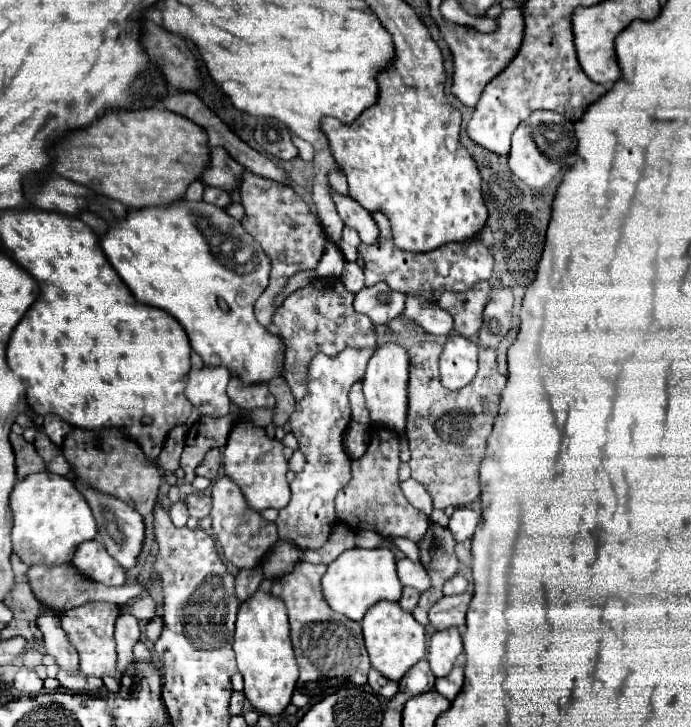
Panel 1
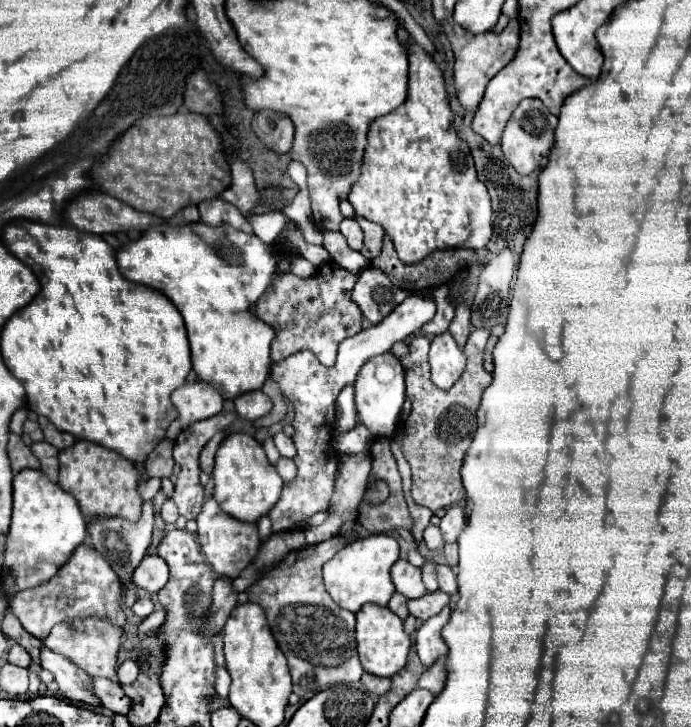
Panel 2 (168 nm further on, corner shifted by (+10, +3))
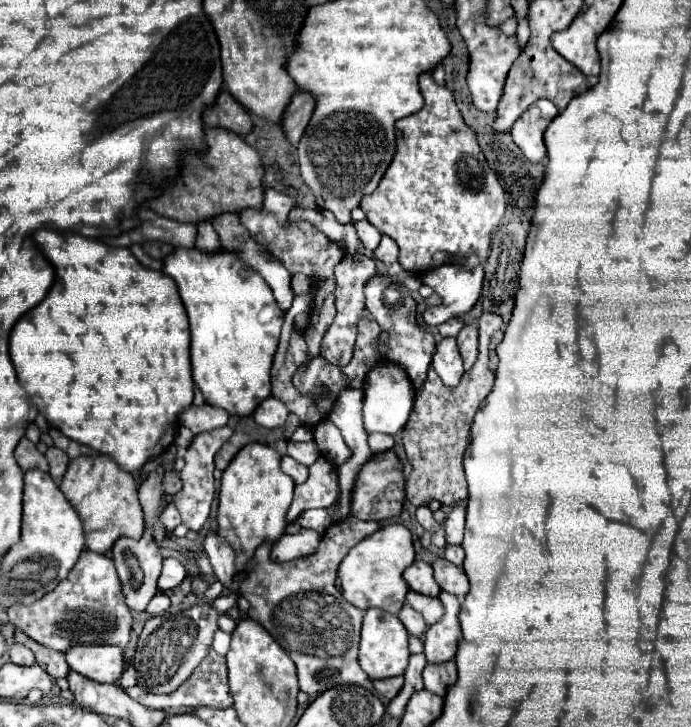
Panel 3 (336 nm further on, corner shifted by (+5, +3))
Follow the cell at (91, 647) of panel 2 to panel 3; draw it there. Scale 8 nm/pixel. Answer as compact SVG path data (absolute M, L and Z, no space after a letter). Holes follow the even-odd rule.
M73 644L65 652L71 670L97 682L117 682L125 670L123 650L109 644Z

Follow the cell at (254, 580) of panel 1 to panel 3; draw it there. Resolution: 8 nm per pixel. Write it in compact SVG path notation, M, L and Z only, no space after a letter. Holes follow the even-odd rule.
M195 604L189 610L177 610L167 616L153 616L145 622L137 642L133 666L139 672L137 684L151 694L175 692L207 656L217 626L219 612L211 604Z

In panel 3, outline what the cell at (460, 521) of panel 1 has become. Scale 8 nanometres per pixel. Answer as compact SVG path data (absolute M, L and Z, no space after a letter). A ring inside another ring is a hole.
M457 506L449 512L449 516L445 520L445 540L447 540L447 544L461 544L463 528L465 528L465 508Z

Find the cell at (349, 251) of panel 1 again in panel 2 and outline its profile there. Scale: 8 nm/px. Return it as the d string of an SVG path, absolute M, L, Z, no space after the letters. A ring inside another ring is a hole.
M342 220L342 224L340 224L340 232L346 236L346 242L348 242L350 248L354 248L354 250L362 250L364 236L362 236L362 228L358 226L356 220Z

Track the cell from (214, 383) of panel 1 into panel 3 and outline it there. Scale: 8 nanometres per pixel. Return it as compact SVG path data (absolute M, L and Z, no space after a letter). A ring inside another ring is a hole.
M203 404L203 406L187 406L179 414L179 420L193 434L199 434L199 432L207 432L207 430L225 426L227 420L229 420L229 414L223 408L217 408L217 406L211 406L211 404Z

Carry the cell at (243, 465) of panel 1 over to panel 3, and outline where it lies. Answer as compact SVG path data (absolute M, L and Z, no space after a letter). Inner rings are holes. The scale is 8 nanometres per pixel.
M251 442L243 446L231 464L223 470L219 488L219 510L217 524L219 534L223 534L237 552L237 570L241 572L247 560L253 558L255 548L263 540L275 542L285 534L285 512L293 498L293 480L287 478L279 468L279 452L267 444Z

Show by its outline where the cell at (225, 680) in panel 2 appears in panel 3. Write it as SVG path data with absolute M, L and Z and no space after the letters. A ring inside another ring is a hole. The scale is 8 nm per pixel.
M223 630L215 632L215 640L213 640L213 648L217 654L225 656L227 650L229 650L229 642L231 642L231 634L225 634Z

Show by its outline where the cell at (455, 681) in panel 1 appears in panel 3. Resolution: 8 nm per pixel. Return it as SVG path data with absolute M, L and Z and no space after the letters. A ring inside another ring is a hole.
M443 662L443 664L427 664L423 670L423 682L425 682L425 690L437 694L437 696L445 696L445 690L449 684L453 684L457 680L457 668L455 662Z

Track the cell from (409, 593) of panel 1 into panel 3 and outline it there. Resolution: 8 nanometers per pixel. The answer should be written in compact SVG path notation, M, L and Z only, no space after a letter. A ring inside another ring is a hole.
M405 604L397 616L399 616L399 620L407 626L407 632L413 634L413 636L421 636L421 634L427 630L425 620L423 620L409 604Z

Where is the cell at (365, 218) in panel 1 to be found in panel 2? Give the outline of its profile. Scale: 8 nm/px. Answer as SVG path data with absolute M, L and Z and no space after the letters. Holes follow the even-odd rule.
M356 216L354 220L360 224L360 228L362 228L362 232L364 232L364 248L362 248L360 252L362 252L362 256L366 256L368 260L374 260L374 258L380 254L380 250L382 250L384 230L382 230L382 226L378 226L378 224L374 224L374 222L368 222L368 220L362 220L360 216Z

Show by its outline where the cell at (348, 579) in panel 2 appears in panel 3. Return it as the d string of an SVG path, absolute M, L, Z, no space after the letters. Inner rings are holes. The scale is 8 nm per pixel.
M389 524L349 550L337 572L337 588L347 602L363 612L369 608L381 608L385 612L397 614L405 602L405 594L409 592L407 582L403 580L403 570L413 560L415 550L411 532L403 524Z

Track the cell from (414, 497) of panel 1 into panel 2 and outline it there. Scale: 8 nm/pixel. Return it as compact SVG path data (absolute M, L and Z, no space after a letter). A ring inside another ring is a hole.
M408 498L408 508L410 508L410 516L412 516L412 520L414 520L414 532L412 532L412 534L414 534L416 540L422 540L422 532L424 532L424 528L430 524L432 512L430 512L428 508L424 508L424 506L414 504L412 498Z

